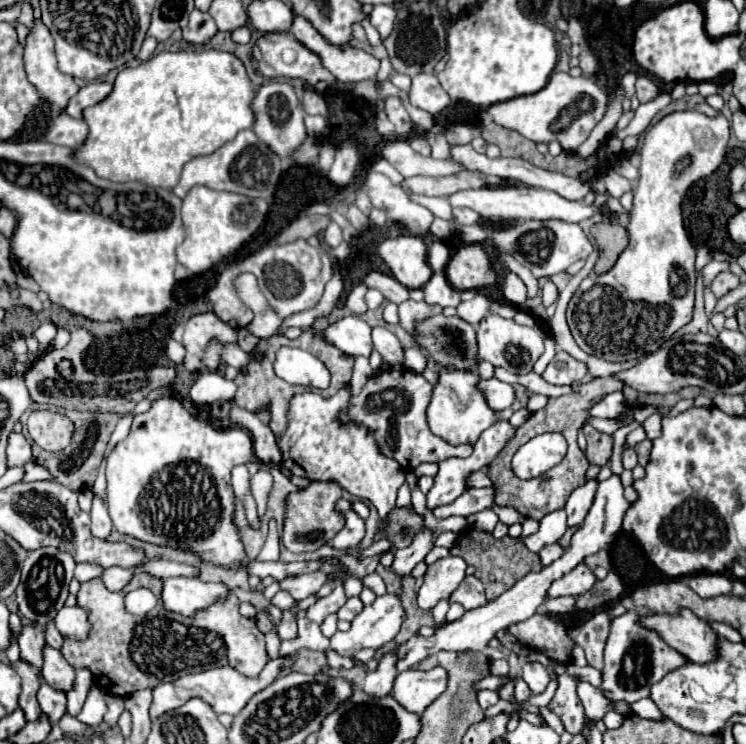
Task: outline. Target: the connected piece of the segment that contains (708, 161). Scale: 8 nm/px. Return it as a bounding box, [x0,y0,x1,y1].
[567,110,729,362]

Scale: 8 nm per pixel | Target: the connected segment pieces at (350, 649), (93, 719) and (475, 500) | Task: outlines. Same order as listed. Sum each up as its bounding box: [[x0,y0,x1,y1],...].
[[329,594,403,656],[77,688,107,726],[433,488,495,518]]

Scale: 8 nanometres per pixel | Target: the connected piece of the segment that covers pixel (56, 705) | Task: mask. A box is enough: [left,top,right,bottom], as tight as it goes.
[37,684,67,724]

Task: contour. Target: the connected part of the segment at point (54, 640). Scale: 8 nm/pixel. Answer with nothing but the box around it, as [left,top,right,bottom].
[47,624,63,650]

